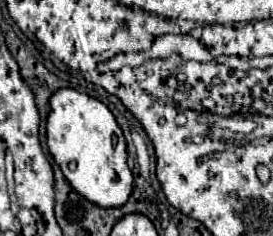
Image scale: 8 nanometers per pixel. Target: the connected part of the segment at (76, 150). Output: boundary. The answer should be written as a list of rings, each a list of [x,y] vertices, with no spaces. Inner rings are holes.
[[[72,87],[52,93],[48,113],[48,151],[70,185],[88,201],[102,207],[118,207],[132,193],[132,171],[126,165],[126,141],[110,109]]]

